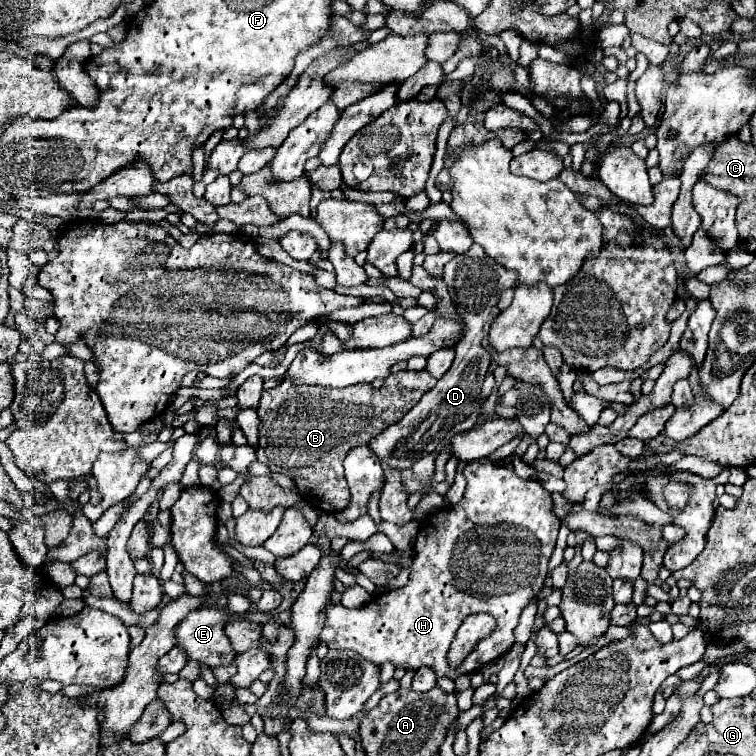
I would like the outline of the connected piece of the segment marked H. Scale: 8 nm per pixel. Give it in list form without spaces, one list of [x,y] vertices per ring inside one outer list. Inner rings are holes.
[[[489,459],[471,461],[465,465],[465,479],[467,489],[457,507],[441,509],[439,513],[423,519],[415,541],[415,555],[407,585],[375,597],[359,609],[347,609],[335,603],[325,605],[327,619],[319,633],[319,643],[325,643],[329,649],[353,649],[377,665],[385,661],[391,661],[397,667],[403,665],[407,669],[429,665],[435,669],[437,677],[447,677],[453,681],[459,675],[481,669],[511,649],[515,643],[513,629],[519,623],[521,611],[543,589],[547,563],[555,549],[561,521],[553,515],[551,493],[545,491],[539,481],[519,479],[509,467],[495,467]],[[473,613],[493,615],[497,619],[497,627],[475,647],[475,651],[463,661],[459,669],[451,669],[447,665],[449,645],[463,619]]]

